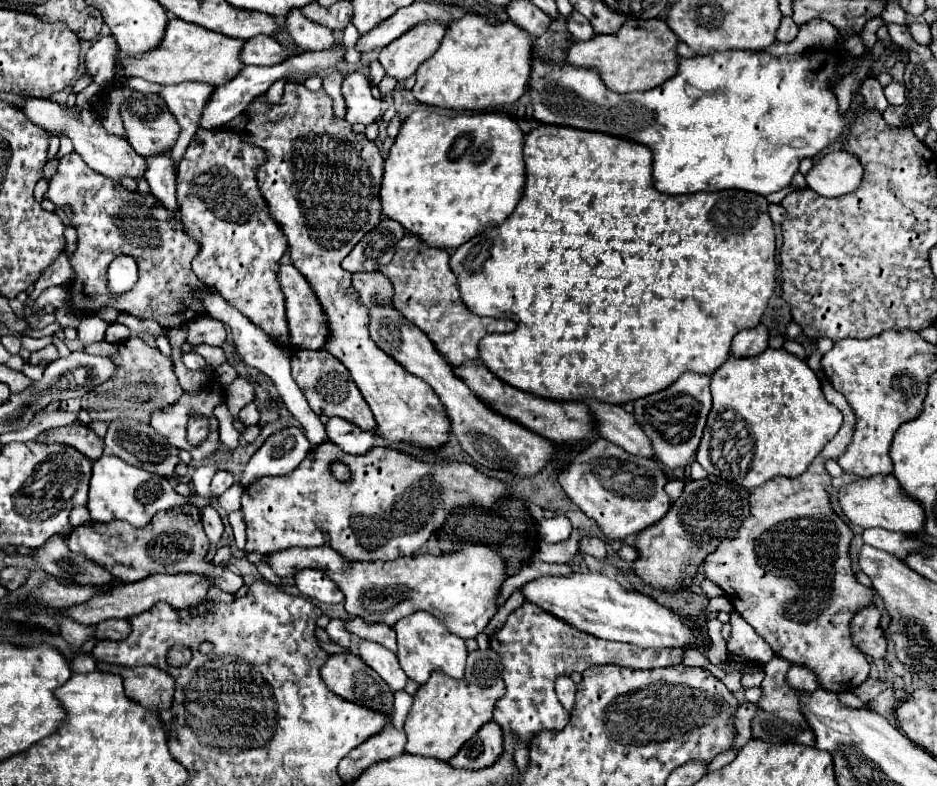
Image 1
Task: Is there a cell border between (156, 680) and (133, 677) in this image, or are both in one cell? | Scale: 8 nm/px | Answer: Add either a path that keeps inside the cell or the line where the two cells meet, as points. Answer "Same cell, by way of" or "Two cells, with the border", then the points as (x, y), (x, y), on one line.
Same cell, by way of (146, 689)

